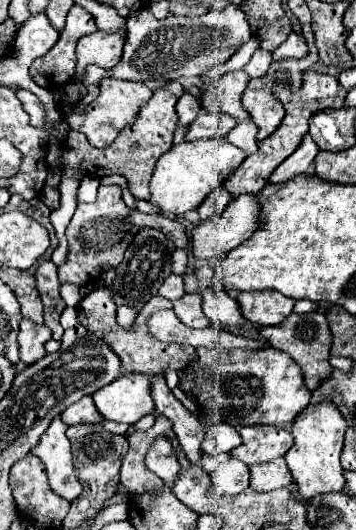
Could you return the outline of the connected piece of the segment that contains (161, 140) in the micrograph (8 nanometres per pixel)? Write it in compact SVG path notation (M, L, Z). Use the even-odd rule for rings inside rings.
M168 81L166 85L156 89L154 95L148 99L148 103L140 107L134 123L124 127L118 139L106 149L96 149L86 141L84 133L70 131L62 143L62 167L82 171L82 177L92 175L92 177L102 179L106 175L116 175L116 173L124 175L128 183L132 185L132 195L148 201L154 165L164 153L172 149L172 137L174 137L174 129L178 123L174 105L182 97L182 93L184 93L184 87L178 81Z

